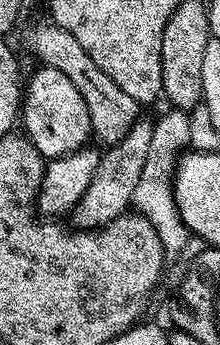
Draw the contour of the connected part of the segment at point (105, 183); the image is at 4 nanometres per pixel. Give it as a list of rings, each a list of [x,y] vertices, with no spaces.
[[[138,119],[118,143],[107,146],[100,154],[97,170],[86,187],[85,193],[75,205],[75,214],[106,215],[105,217],[122,217],[129,212],[132,205],[134,187],[138,187],[138,179],[142,175],[142,167],[146,167],[146,155],[149,155],[150,139],[153,138],[154,125],[151,120]]]

